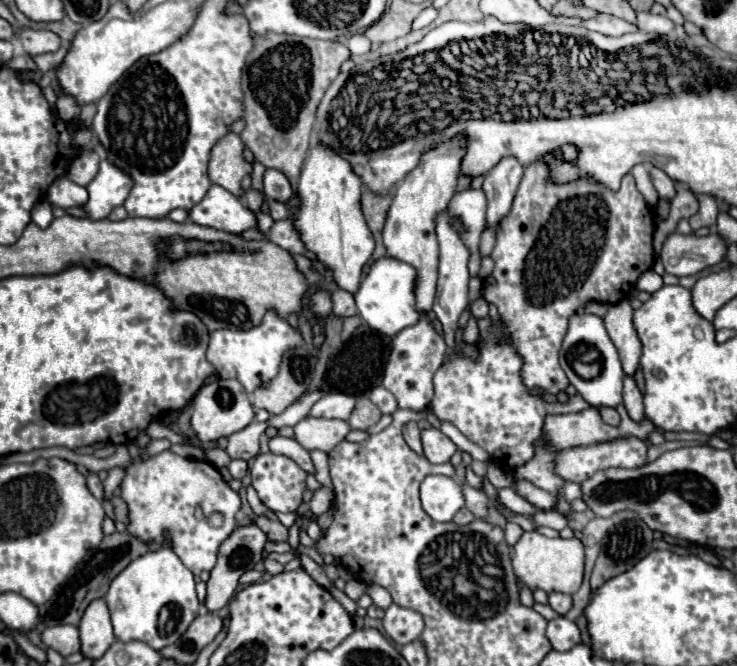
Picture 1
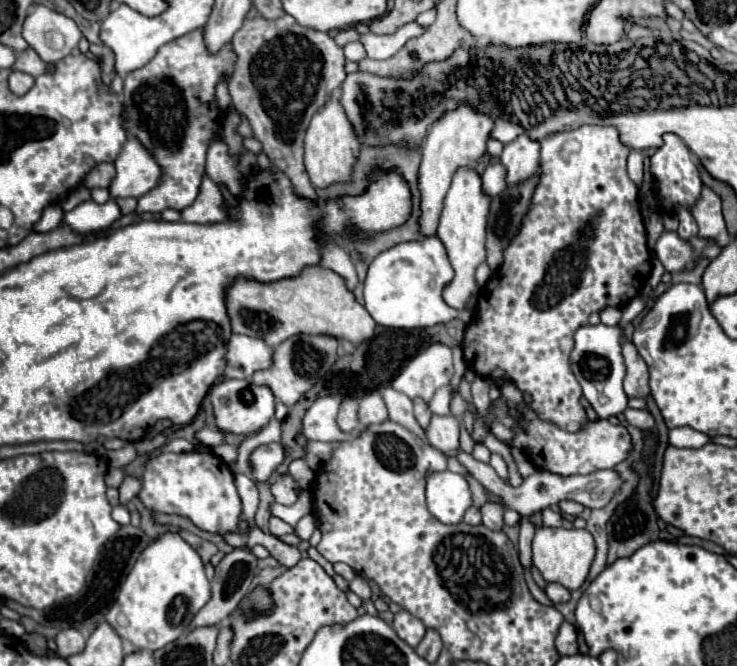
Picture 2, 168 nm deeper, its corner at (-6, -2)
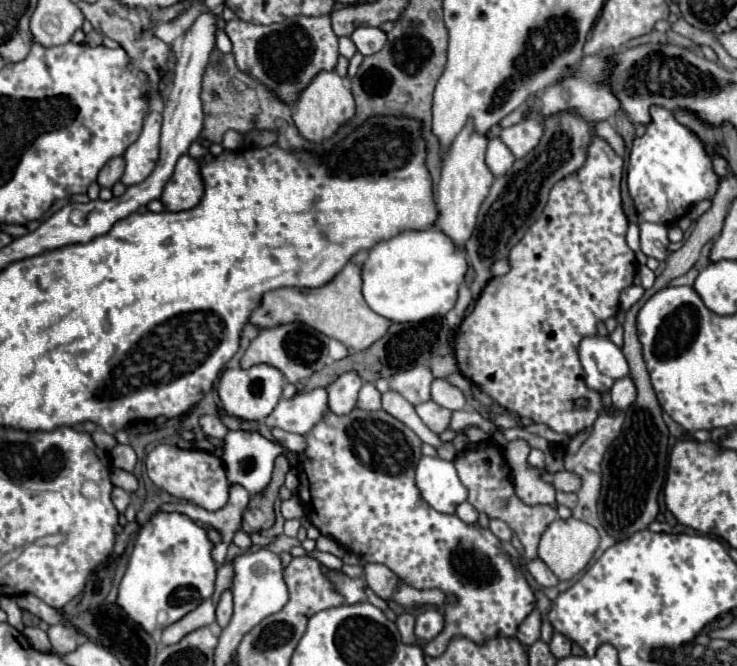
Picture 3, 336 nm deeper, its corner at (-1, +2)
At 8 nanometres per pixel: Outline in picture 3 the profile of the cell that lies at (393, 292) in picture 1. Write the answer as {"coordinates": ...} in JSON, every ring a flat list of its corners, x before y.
{"coordinates":[[433,228,427,230,407,230,389,240,377,242,367,262,363,264,363,296,369,308,393,322,421,322,433,316,445,316,457,302,459,286,463,284,467,274,467,252,465,248,457,248,455,242]]}

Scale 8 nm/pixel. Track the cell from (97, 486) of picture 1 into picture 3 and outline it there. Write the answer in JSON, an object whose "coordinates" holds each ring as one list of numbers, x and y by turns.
{"coordinates":[[113,488,113,504,119,512,125,512,127,506,131,504,131,496,129,492,125,492,123,488]]}

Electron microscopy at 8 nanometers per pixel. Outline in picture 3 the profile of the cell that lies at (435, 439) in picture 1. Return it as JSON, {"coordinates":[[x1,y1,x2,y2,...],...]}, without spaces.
{"coordinates":[[433,400,423,402,423,404,417,404,415,410,417,410,417,414,421,416,421,420,423,420,435,434,441,434,443,430,447,430,449,420,451,420,451,410,435,404]]}

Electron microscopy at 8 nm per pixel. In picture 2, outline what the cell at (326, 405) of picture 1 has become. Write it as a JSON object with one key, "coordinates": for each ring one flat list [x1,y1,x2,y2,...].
{"coordinates":[[334,396,318,398,304,416,304,422,302,422,304,436,308,440,320,440,320,442,344,440,346,436,338,430,338,424,336,424,340,404,342,400]]}

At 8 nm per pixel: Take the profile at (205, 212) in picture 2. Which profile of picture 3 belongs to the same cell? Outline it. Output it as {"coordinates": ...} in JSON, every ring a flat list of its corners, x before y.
{"coordinates":[[187,154,177,160,175,172,163,188,161,202,165,210,181,212,199,204,203,196,203,178,199,174,199,162]]}

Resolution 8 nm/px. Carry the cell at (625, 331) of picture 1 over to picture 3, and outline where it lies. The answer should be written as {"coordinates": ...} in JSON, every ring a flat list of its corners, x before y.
{"coordinates":[[629,376,621,378,613,384,611,402,615,408,629,408,633,404,633,398,637,398,637,388]]}

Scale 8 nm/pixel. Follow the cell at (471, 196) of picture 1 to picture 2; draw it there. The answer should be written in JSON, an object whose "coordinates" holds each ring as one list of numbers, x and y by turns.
{"coordinates":[[498,160,490,162,482,174,482,190,486,196,496,198,498,194,502,194,502,190,506,188,506,184,502,182,502,164]]}

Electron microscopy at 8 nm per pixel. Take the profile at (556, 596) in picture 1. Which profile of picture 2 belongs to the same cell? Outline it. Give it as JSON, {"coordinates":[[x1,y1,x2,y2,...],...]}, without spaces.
{"coordinates":[[548,584,546,586,546,594,554,604,562,604,562,602,570,600,570,592,560,584]]}

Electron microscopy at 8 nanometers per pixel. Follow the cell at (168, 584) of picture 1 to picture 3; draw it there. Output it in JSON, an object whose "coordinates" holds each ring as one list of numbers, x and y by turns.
{"coordinates":[[153,512,151,518,141,526,133,554,127,564,127,572,119,584,119,596,117,604,133,618,137,624,141,624,145,630,163,630,171,626,173,622,181,620,185,614,195,610,203,600,211,598,215,590,215,574,217,574,217,564,211,556,213,552,213,542,207,536,207,530,199,526,195,520,191,520,185,514,179,512]]}

